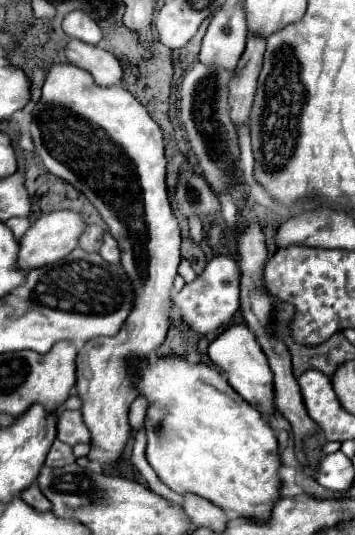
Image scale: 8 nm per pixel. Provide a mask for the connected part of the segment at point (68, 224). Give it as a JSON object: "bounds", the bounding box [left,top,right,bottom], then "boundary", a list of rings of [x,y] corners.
{"bounds":[18,210,86,268],"boundary":[[[58,210],[58,212],[44,214],[22,236],[18,264],[22,268],[40,268],[40,266],[46,266],[46,264],[66,258],[74,248],[78,248],[78,240],[82,236],[84,228],[86,228],[84,218],[74,210]]]}

